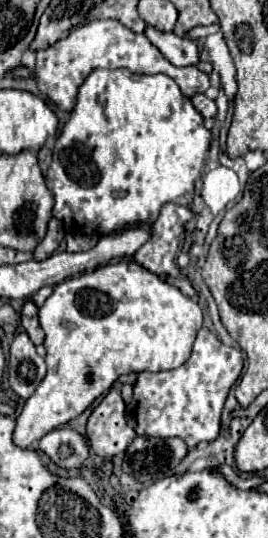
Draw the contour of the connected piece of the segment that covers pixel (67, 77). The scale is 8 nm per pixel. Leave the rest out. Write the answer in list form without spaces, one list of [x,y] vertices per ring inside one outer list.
[[[94,20],[80,28],[76,28],[68,38],[58,40],[54,46],[46,50],[38,50],[38,60],[34,68],[34,76],[42,94],[46,94],[52,102],[56,102],[62,110],[70,112],[76,104],[76,94],[84,78],[94,68],[126,68],[134,74],[166,74],[170,76],[182,90],[184,96],[192,96],[196,92],[206,92],[210,86],[208,74],[200,72],[196,66],[178,68],[170,64],[144,34],[134,34],[130,28],[122,26],[118,20]]]

